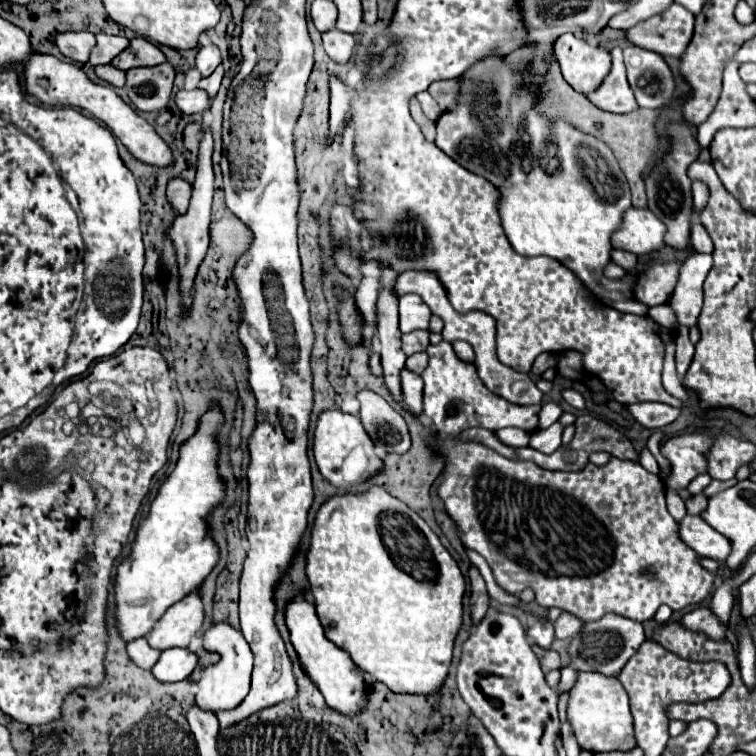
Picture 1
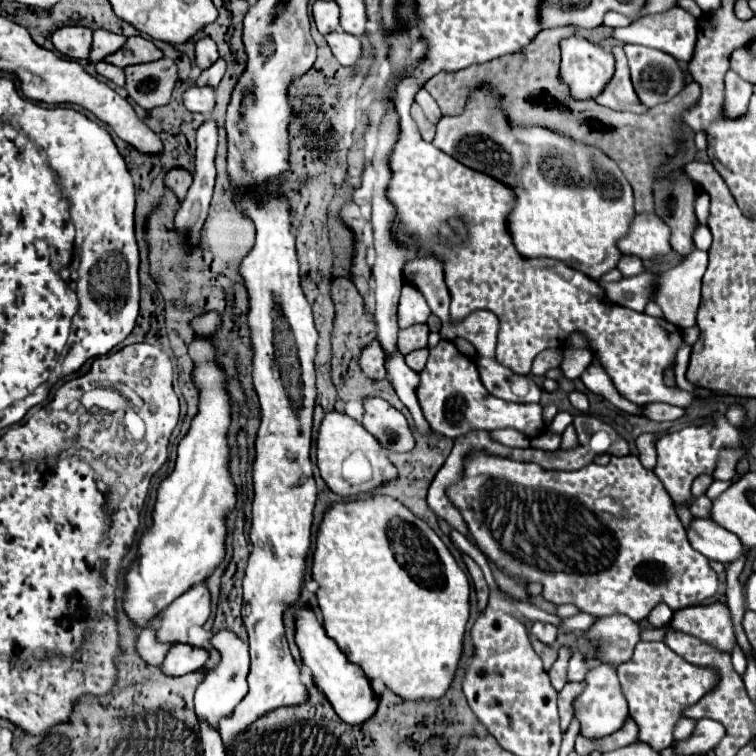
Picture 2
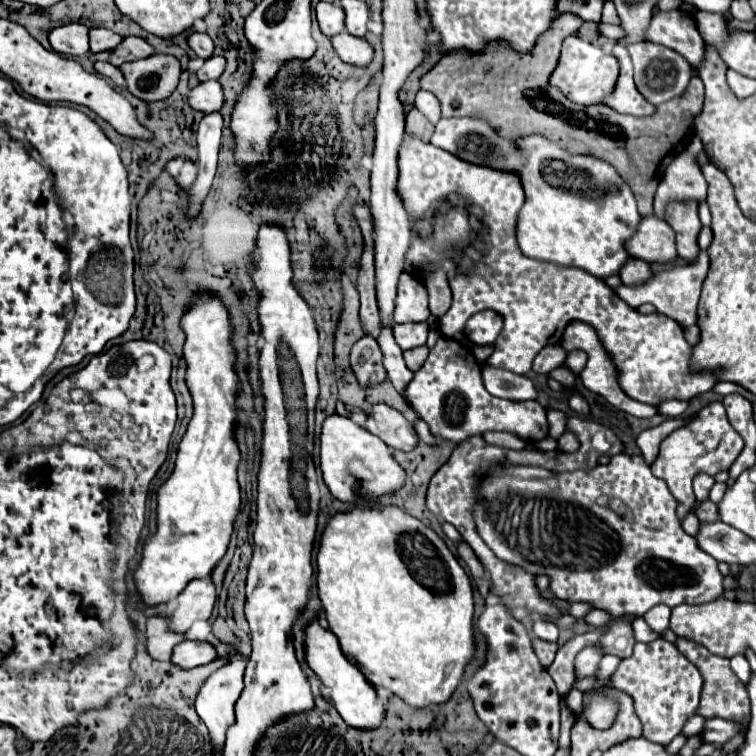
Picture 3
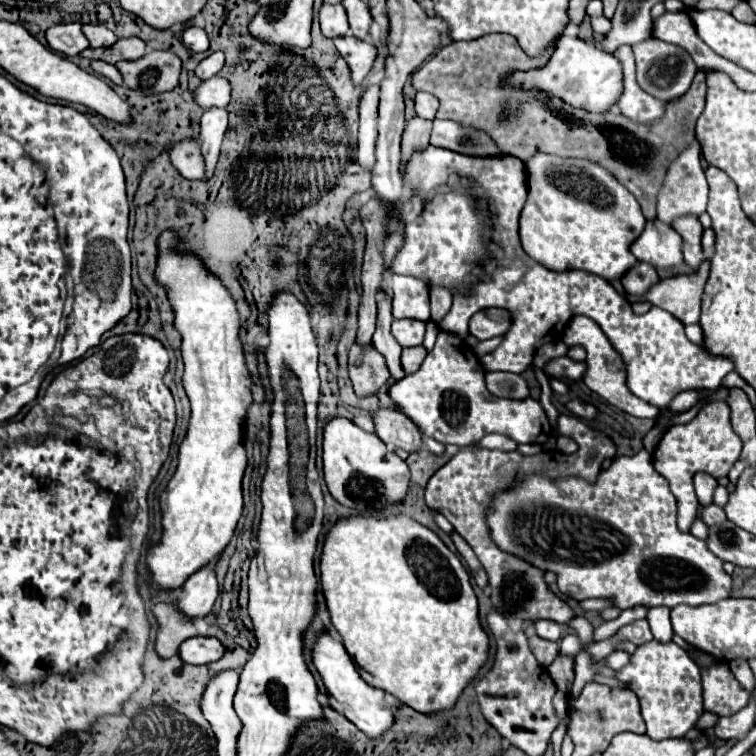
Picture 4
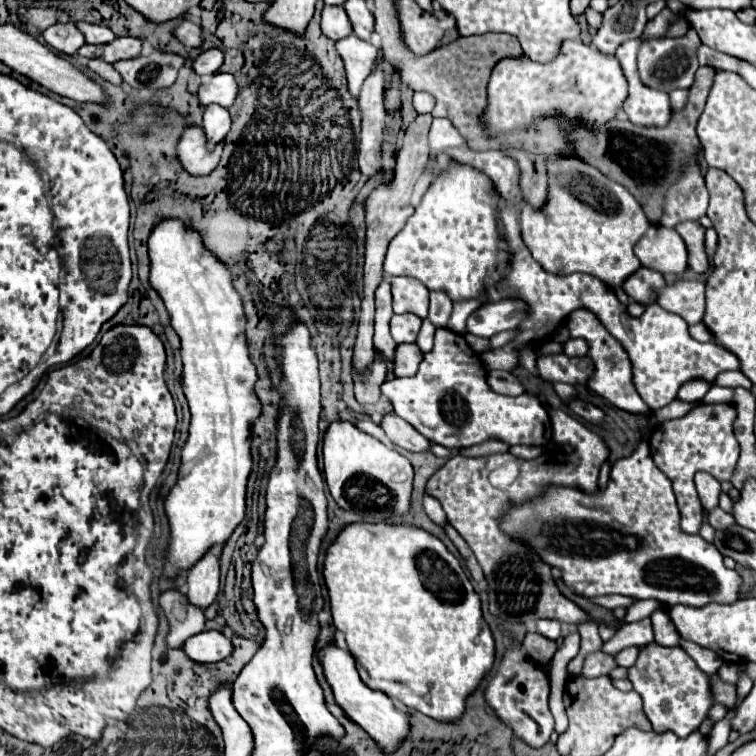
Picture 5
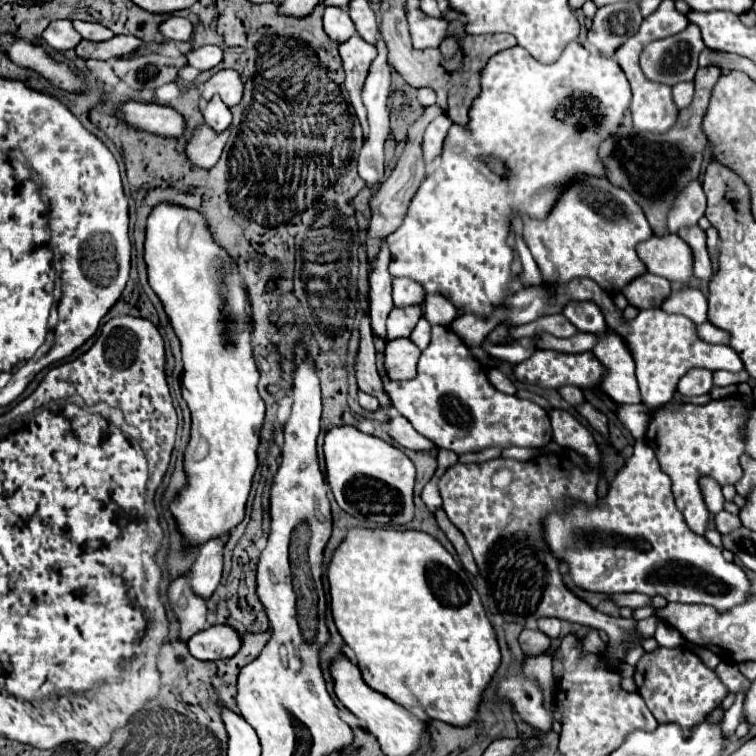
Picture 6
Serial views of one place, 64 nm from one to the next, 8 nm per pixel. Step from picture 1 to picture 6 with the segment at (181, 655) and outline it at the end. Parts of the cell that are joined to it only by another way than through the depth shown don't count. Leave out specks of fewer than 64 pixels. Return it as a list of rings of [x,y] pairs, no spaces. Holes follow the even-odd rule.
[[[228,624],[208,626],[196,632],[188,640],[188,648],[198,660],[220,660],[234,656],[242,646],[242,638],[236,628]]]

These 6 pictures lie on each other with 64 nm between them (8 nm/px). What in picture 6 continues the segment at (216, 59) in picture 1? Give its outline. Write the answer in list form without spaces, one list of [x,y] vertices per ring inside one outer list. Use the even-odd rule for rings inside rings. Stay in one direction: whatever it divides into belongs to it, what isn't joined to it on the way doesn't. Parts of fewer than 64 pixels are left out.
[[[166,16],[166,20],[160,24],[160,34],[168,40],[190,40],[192,38],[192,24],[190,20],[182,16]]]

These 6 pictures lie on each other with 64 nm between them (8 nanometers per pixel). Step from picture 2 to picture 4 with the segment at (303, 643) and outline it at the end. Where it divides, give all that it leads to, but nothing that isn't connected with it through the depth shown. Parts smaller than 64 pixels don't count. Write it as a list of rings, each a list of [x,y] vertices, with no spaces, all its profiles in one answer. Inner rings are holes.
[[[328,632],[318,638],[318,642],[312,650],[312,662],[314,662],[316,670],[320,672],[322,682],[328,688],[328,694],[334,698],[336,710],[342,716],[346,716],[352,724],[356,724],[368,738],[380,738],[392,730],[392,724],[396,722],[396,710],[386,702],[382,690],[370,688],[360,678],[356,664],[348,656],[346,648],[340,642],[336,642]]]

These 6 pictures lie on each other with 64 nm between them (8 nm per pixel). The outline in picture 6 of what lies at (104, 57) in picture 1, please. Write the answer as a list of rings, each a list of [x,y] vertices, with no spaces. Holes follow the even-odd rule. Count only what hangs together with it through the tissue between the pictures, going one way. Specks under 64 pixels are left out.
[[[74,20],[72,22],[74,28],[80,32],[82,38],[86,40],[92,40],[92,42],[104,42],[104,40],[110,40],[114,36],[112,30],[108,30],[106,26],[102,24],[96,24],[96,22],[82,22],[82,20]]]

